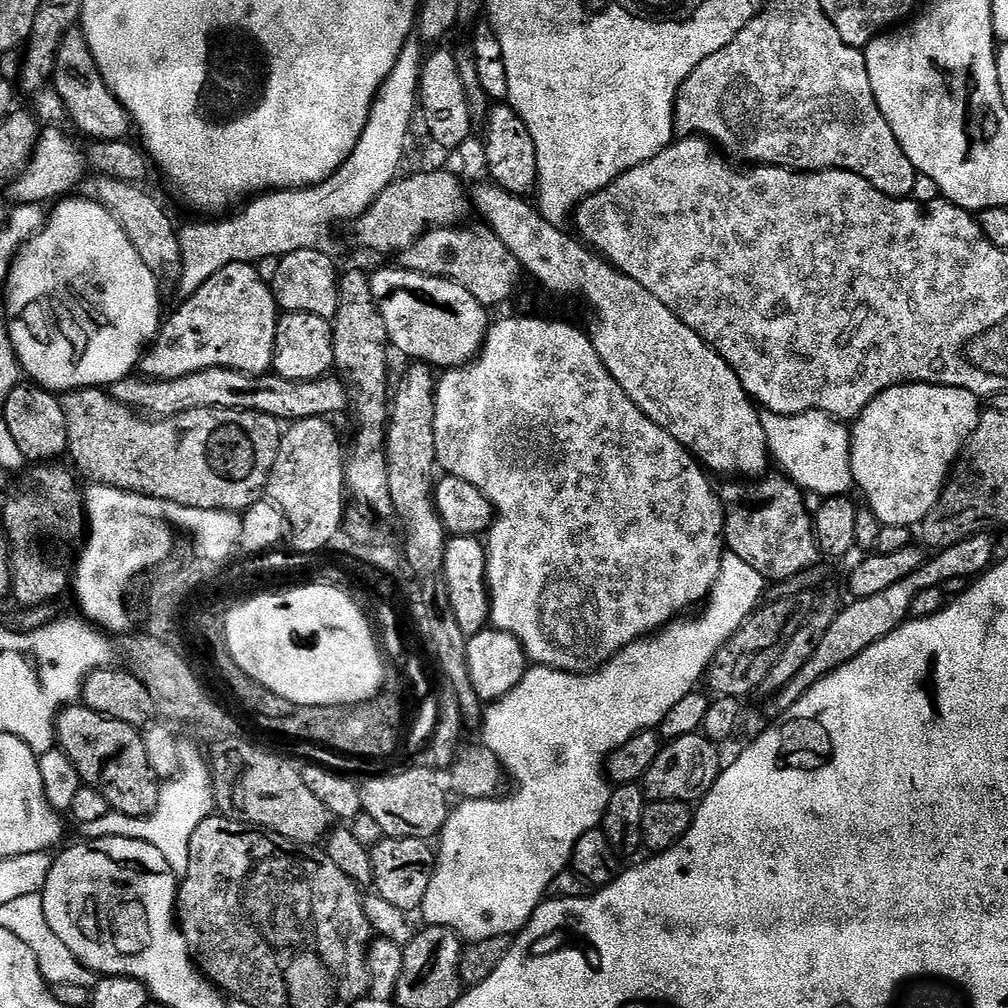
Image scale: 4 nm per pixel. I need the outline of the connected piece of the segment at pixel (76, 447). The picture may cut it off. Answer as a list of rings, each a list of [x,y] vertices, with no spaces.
[[[103,387],[99,388],[75,388],[72,392],[63,393],[60,396],[60,405],[66,414],[66,434],[68,435],[67,455],[72,456],[76,463],[75,471],[85,481],[92,484],[105,484],[118,490],[137,492],[147,496],[149,500],[165,500],[174,502],[177,509],[182,507],[193,507],[196,510],[214,510],[215,512],[233,512],[243,514],[249,507],[265,495],[270,470],[274,466],[274,458],[278,458],[280,449],[280,437],[282,435],[281,421],[275,420],[273,416],[267,416],[261,412],[243,412],[237,408],[199,408],[198,410],[186,410],[177,416],[171,416],[165,420],[145,418],[135,408],[128,408],[122,402],[113,399],[111,393]]]

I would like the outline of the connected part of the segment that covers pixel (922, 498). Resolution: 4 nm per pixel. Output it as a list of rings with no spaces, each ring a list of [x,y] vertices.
[[[909,382],[887,388],[885,392],[878,394],[878,398],[874,398],[874,402],[870,402],[870,406],[866,406],[862,410],[860,416],[856,417],[850,428],[852,433],[852,478],[858,492],[860,488],[861,494],[864,495],[865,502],[863,503],[866,508],[877,517],[881,525],[889,524],[890,526],[912,528],[919,525],[920,521],[926,518],[926,514],[930,514],[930,510],[934,510],[934,502],[938,502],[940,489],[943,488],[944,482],[948,478],[948,473],[952,470],[952,465],[960,457],[960,452],[964,449],[964,443],[972,437],[974,430],[978,426],[982,411],[982,405],[980,404],[982,404],[981,397],[975,396],[970,390],[962,390],[954,386],[942,386],[941,384]]]

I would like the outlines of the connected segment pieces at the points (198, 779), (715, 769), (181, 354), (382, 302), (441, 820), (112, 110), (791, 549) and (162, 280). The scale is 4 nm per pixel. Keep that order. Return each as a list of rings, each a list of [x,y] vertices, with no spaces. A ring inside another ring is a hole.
[[[181,743],[179,747],[180,767],[176,769],[173,776],[167,777],[161,783],[156,809],[149,816],[127,816],[121,812],[109,810],[105,816],[98,818],[98,822],[79,825],[78,831],[81,832],[81,837],[90,840],[97,840],[98,838],[134,838],[138,842],[150,842],[150,846],[154,846],[154,850],[160,851],[162,858],[166,858],[166,862],[170,862],[173,872],[182,874],[189,862],[190,838],[194,838],[194,830],[198,830],[201,822],[207,816],[213,815],[216,808],[216,791],[212,789],[212,769],[205,753],[203,756],[192,744]]]
[[[692,732],[677,740],[667,741],[654,762],[651,762],[642,779],[645,797],[654,800],[683,800],[685,802],[699,802],[707,796],[708,791],[720,777],[720,751],[717,745],[711,744],[700,732]]]
[[[231,264],[218,270],[214,278],[207,280],[193,296],[181,303],[184,305],[169,320],[167,317],[161,323],[160,331],[138,365],[139,371],[150,380],[182,378],[211,368],[229,368],[251,376],[265,375],[272,367],[278,305],[269,281],[260,277],[258,269],[256,264]]]
[[[399,266],[373,271],[370,279],[372,300],[382,314],[382,322],[386,322],[388,343],[395,351],[397,348],[409,356],[409,361],[447,370],[471,364],[479,356],[490,327],[490,312],[466,286]]]
[[[412,766],[393,776],[376,776],[373,780],[363,781],[360,793],[362,811],[370,814],[374,822],[378,822],[381,833],[388,838],[431,841],[448,820],[450,803],[448,804],[445,785],[435,771],[424,767]]]
[[[73,30],[62,38],[50,82],[66,106],[71,127],[76,127],[81,137],[89,136],[92,142],[107,142],[123,140],[129,135],[127,132],[133,127],[132,119],[106,86],[83,31]]]
[[[765,474],[751,482],[732,482],[722,492],[724,543],[727,551],[754,566],[765,581],[779,582],[817,567],[821,559],[812,533],[812,517],[804,509],[805,493],[783,474]]]
[[[100,176],[97,181],[94,199],[112,215],[118,226],[122,226],[126,238],[130,238],[130,246],[134,246],[136,259],[146,262],[150,274],[154,274],[161,285],[175,285],[182,270],[180,233],[177,225],[172,225],[167,210],[147,192],[147,187],[113,180],[110,176]]]

